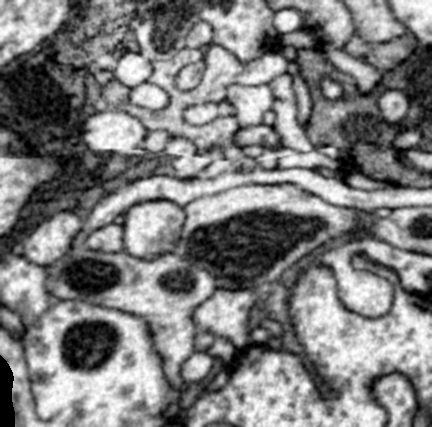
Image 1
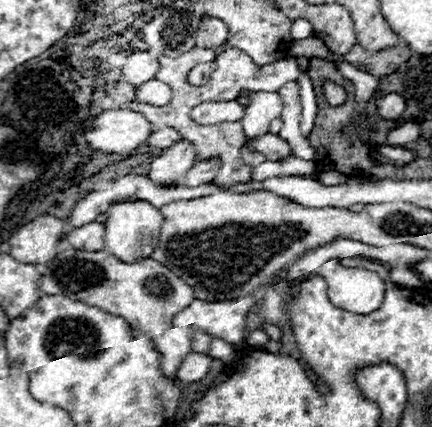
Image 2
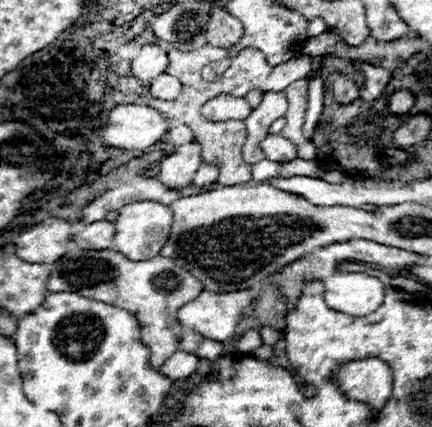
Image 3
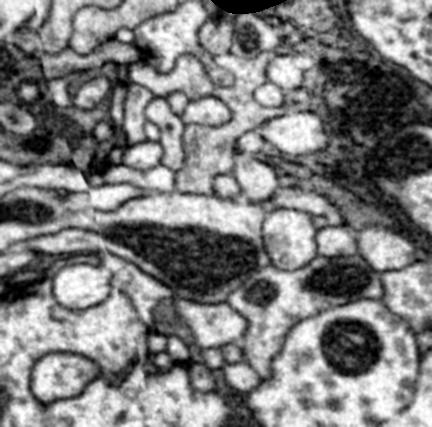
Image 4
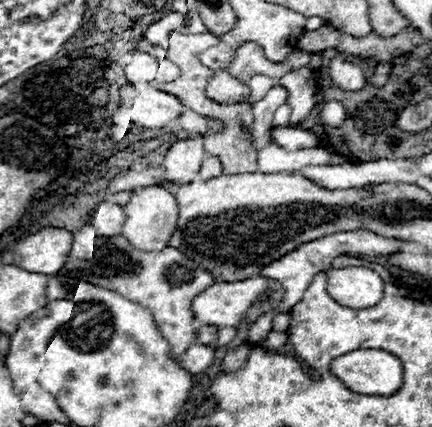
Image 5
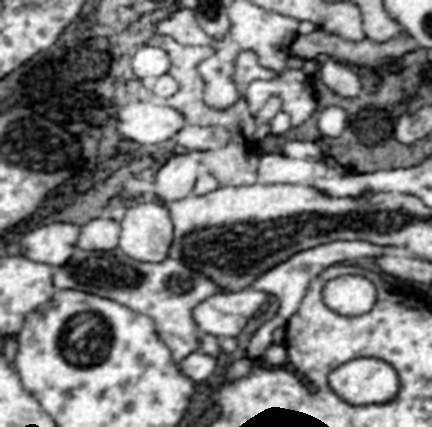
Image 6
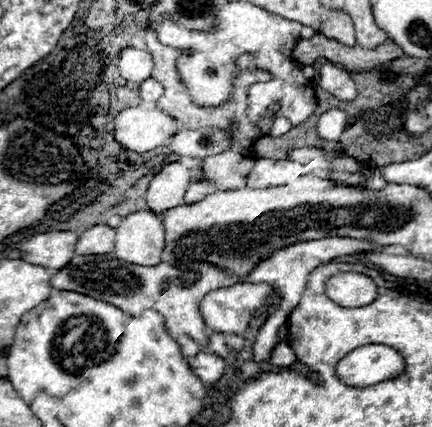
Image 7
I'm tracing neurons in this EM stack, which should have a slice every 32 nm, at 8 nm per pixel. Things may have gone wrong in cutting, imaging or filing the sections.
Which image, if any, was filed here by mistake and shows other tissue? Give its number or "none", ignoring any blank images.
none

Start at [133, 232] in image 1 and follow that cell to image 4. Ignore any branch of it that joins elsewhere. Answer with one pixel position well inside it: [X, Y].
[289, 238]

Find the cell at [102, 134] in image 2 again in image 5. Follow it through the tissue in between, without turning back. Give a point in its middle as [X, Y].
[148, 107]

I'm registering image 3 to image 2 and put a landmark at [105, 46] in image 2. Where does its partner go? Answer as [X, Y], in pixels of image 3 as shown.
[112, 38]

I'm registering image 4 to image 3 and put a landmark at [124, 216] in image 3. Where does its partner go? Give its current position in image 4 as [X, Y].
[310, 222]

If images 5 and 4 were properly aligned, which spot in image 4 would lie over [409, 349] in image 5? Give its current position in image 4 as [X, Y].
[24, 351]

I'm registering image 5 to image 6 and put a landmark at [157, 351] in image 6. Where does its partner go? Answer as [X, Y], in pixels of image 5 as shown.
[159, 343]

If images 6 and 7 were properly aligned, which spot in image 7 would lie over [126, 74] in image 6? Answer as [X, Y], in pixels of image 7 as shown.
[114, 79]

